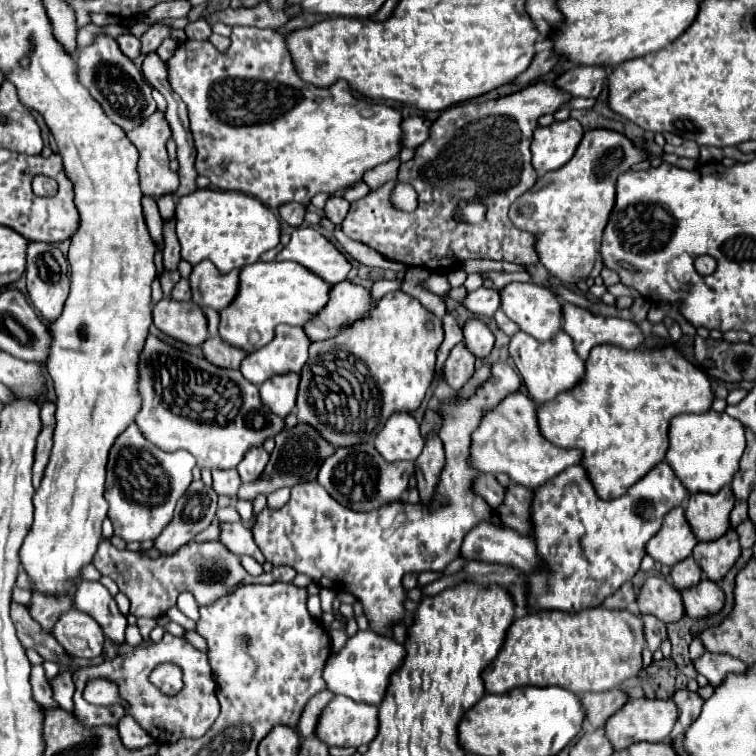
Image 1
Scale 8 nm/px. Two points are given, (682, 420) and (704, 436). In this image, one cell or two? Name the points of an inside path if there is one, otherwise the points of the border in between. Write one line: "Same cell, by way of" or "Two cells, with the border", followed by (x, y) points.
Same cell, by way of (693, 426)

